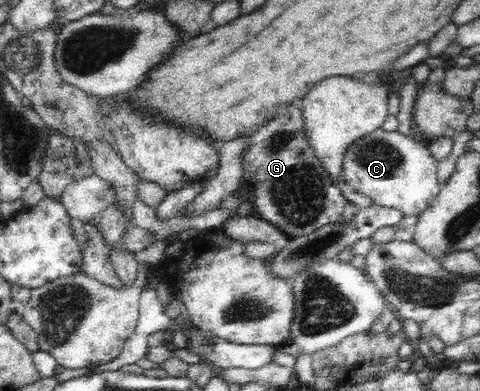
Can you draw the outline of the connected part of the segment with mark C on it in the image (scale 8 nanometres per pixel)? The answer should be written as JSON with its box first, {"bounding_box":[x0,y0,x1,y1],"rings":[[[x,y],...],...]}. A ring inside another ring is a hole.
{"bounding_box":[343,127,442,217],"rings":[[[381,127],[357,139],[343,155],[343,176],[349,186],[381,207],[398,209],[404,215],[415,217],[431,205],[442,187],[437,177],[437,166],[427,143]]]}

